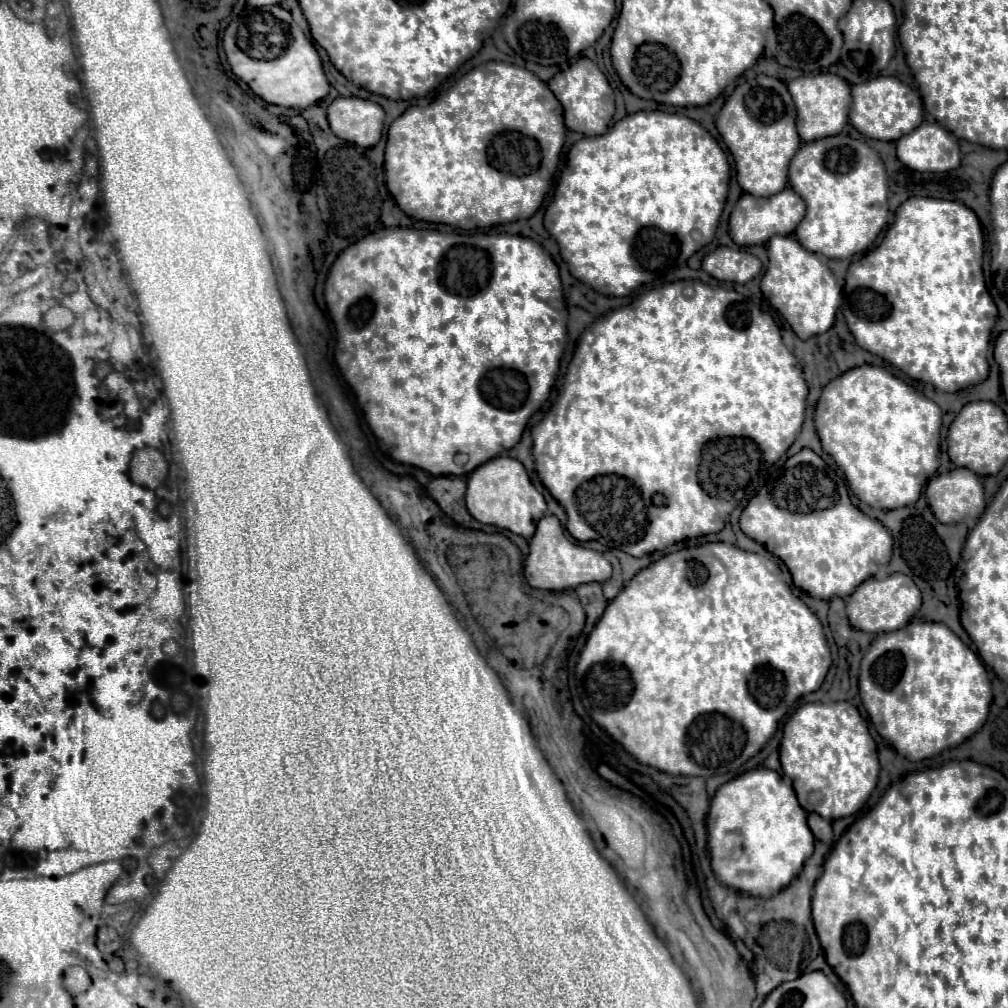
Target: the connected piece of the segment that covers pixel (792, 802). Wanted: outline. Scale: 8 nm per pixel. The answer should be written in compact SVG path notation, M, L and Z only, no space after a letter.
M766 767L752 769L716 789L706 831L708 857L719 883L752 897L768 899L780 893L814 851L806 811L798 805L792 783Z

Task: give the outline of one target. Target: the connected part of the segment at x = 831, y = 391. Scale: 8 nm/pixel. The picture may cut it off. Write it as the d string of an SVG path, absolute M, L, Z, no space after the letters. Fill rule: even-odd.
M860 365L832 379L818 399L814 423L822 441L822 449L844 471L852 493L862 503L876 509L898 509L914 505L920 499L922 487L926 485L928 477L934 475L940 465L940 407L922 393L918 393L914 387L906 385L902 379L894 377L884 367Z

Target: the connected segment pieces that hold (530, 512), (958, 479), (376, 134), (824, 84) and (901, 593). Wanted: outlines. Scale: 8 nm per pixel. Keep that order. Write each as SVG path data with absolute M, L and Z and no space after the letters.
M496 457L480 465L468 477L466 507L476 521L486 525L496 525L500 529L508 529L516 535L530 539L532 533L536 531L536 521L540 521L540 517L546 511L546 501L542 493L538 493L536 487L530 483L528 473L518 459Z
M952 469L932 477L926 485L926 499L940 523L960 523L984 513L984 487L970 469Z
M338 97L328 107L328 123L336 137L358 147L374 147L382 137L384 109L358 97Z
M832 73L820 75L804 75L788 83L788 91L792 93L796 105L796 127L802 141L814 141L820 137L830 137L832 133L840 133L848 121L848 111L852 103L850 85Z
M894 573L886 579L864 581L850 595L846 603L846 615L854 629L860 629L866 633L884 633L884 631L896 631L896 629L906 627L912 615L920 609L920 603L922 603L922 595L916 583L904 573Z

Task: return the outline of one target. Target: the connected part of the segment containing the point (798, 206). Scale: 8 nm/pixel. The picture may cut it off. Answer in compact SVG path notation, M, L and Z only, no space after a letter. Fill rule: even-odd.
M790 187L770 197L754 197L750 193L744 193L730 215L730 237L736 245L742 247L764 245L774 235L792 235L796 225L802 221L804 211L806 211L806 203Z

